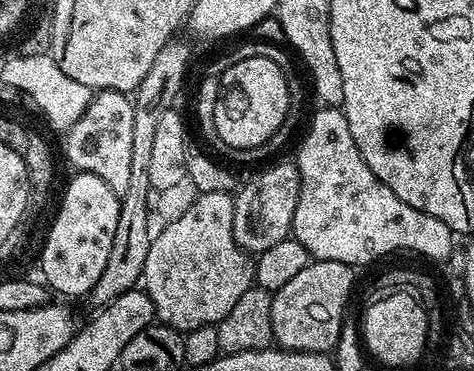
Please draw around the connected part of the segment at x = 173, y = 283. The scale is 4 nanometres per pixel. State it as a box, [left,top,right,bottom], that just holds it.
[142,192,257,335]

